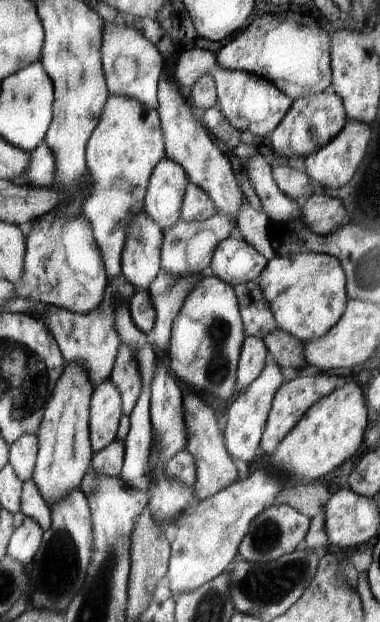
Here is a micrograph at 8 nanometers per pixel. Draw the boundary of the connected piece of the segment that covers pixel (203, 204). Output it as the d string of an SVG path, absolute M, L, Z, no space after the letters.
M189 181L180 209L180 217L186 222L207 220L217 215L214 201L203 188Z

